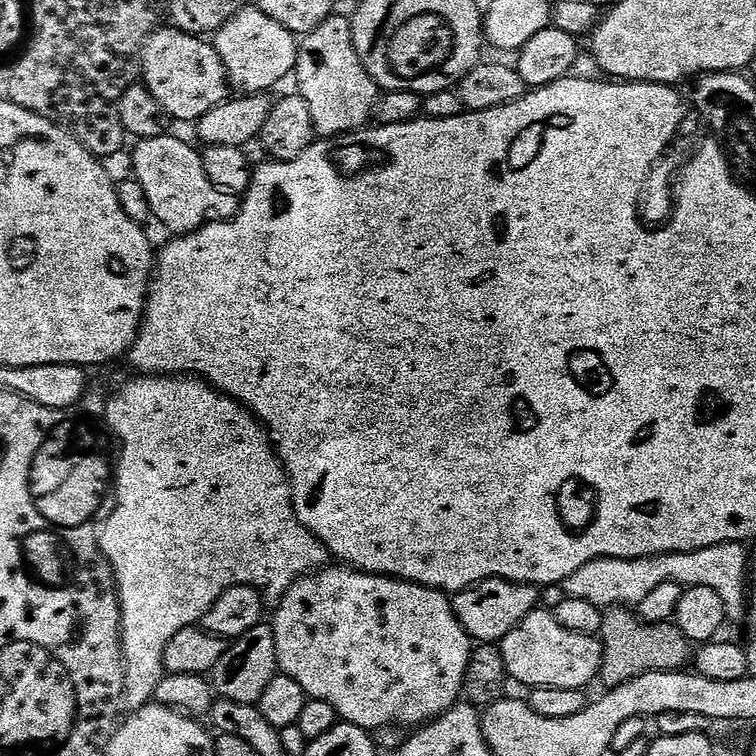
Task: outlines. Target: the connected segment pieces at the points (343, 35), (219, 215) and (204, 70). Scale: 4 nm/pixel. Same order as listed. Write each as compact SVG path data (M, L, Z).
M333 14L312 32L307 32L296 49L294 81L298 95L306 98L320 138L359 132L373 119L378 99L378 85L364 69L352 41L352 22L347 15Z
M173 134L139 141L132 156L131 175L146 190L153 217L161 220L172 234L194 232L209 222L231 220L240 209L240 200L229 192L218 190L202 166L202 155Z
M161 26L148 35L138 53L138 72L144 75L144 87L158 98L158 106L173 121L195 122L229 99L228 71L216 53L215 43L206 41L175 26Z

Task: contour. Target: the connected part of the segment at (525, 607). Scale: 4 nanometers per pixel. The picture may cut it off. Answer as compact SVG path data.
M495 576L489 580L478 582L466 590L455 593L451 597L452 609L473 641L480 644L499 645L501 640L522 622L531 612L537 611L541 589L535 584L515 584L512 580L504 580Z

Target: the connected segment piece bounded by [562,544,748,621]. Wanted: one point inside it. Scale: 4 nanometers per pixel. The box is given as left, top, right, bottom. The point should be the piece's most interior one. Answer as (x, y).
(608, 582)

